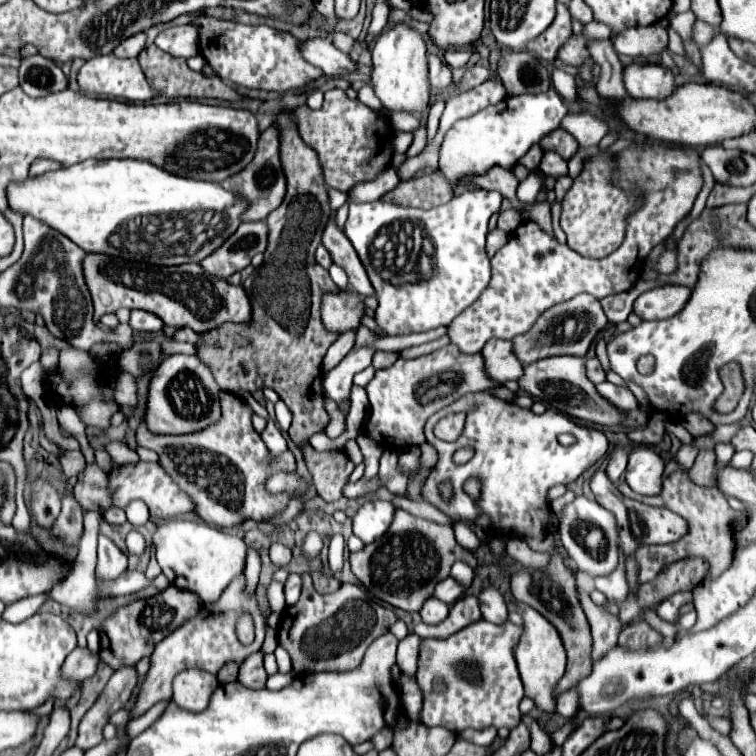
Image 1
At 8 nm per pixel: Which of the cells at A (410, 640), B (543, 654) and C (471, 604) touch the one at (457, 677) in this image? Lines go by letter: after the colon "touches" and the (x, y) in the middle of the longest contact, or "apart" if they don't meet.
A: touches (418, 657)
B: touches (518, 671)
C: touches (454, 632)

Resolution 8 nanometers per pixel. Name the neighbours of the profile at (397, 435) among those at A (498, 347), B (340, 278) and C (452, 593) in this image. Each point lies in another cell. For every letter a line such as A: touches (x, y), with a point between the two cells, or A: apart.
A: touches (484, 371)
B: apart
C: apart

